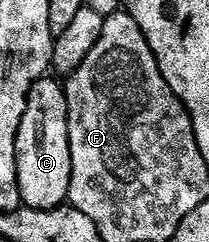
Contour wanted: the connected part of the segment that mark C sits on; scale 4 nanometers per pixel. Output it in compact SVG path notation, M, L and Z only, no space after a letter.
M46 75L31 87L27 111L17 136L17 174L21 203L26 209L60 209L69 200L71 187L71 147L69 108L64 84Z

